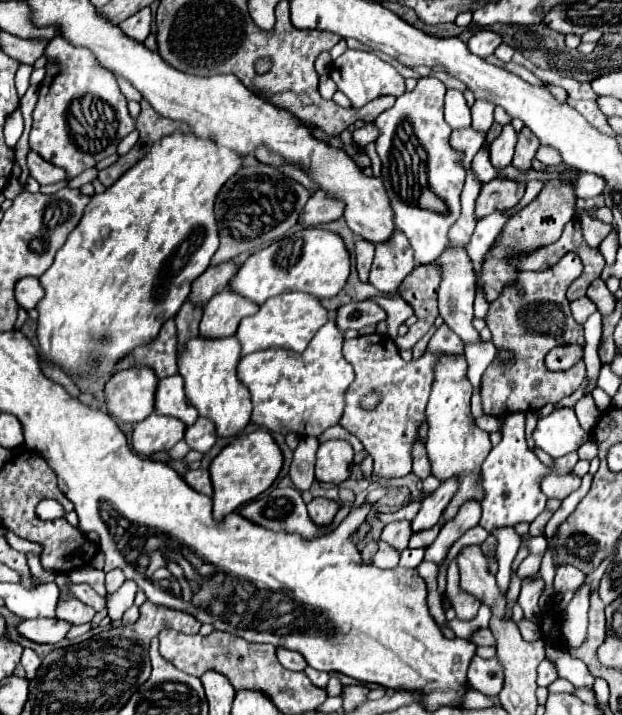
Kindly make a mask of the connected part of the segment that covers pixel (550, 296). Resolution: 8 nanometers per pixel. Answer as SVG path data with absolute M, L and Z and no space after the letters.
M566 254L562 262L544 270L544 272L522 272L518 286L510 286L502 292L502 296L490 304L488 310L488 328L492 334L492 342L498 350L510 350L514 354L514 366L494 366L494 362L486 368L482 376L482 404L486 416L506 416L508 412L528 412L538 410L546 404L556 404L564 396L574 394L584 382L584 362L578 362L570 370L550 372L544 366L544 356L564 344L580 344L584 346L582 324L572 318L566 288L574 278L582 272L582 262L576 254Z

